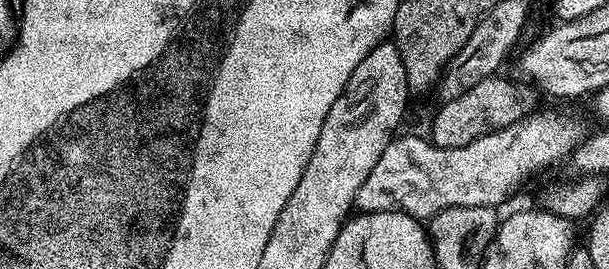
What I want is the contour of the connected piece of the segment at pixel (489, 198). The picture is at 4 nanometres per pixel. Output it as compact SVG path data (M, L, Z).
M532 111L531 115L513 122L496 132L485 134L473 142L460 148L437 148L430 139L419 136L396 135L394 140L385 146L385 154L377 158L377 166L369 170L365 182L361 182L361 190L355 195L355 208L365 212L407 212L420 222L430 221L441 210L453 206L489 206L498 209L499 204L507 200L530 176L538 174L542 168L555 164L572 155L583 143L585 132L583 124L571 116L562 116L559 112Z

